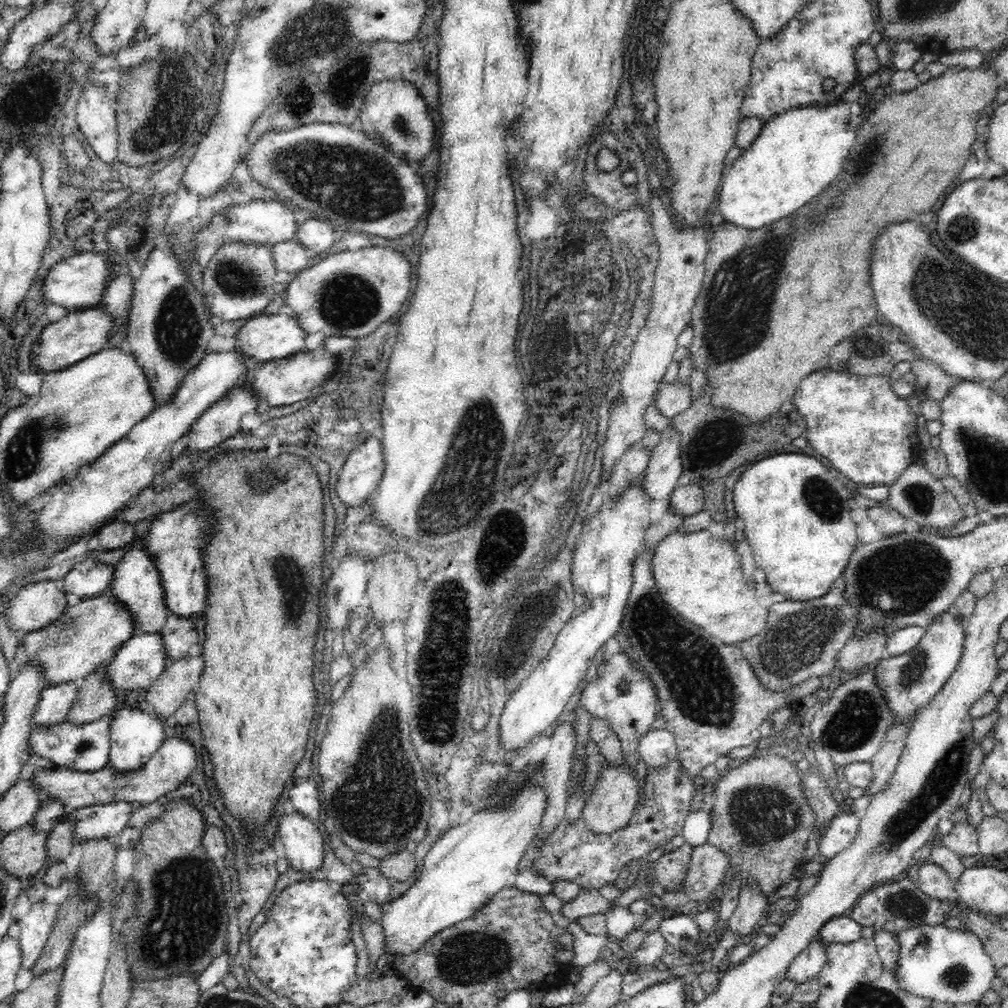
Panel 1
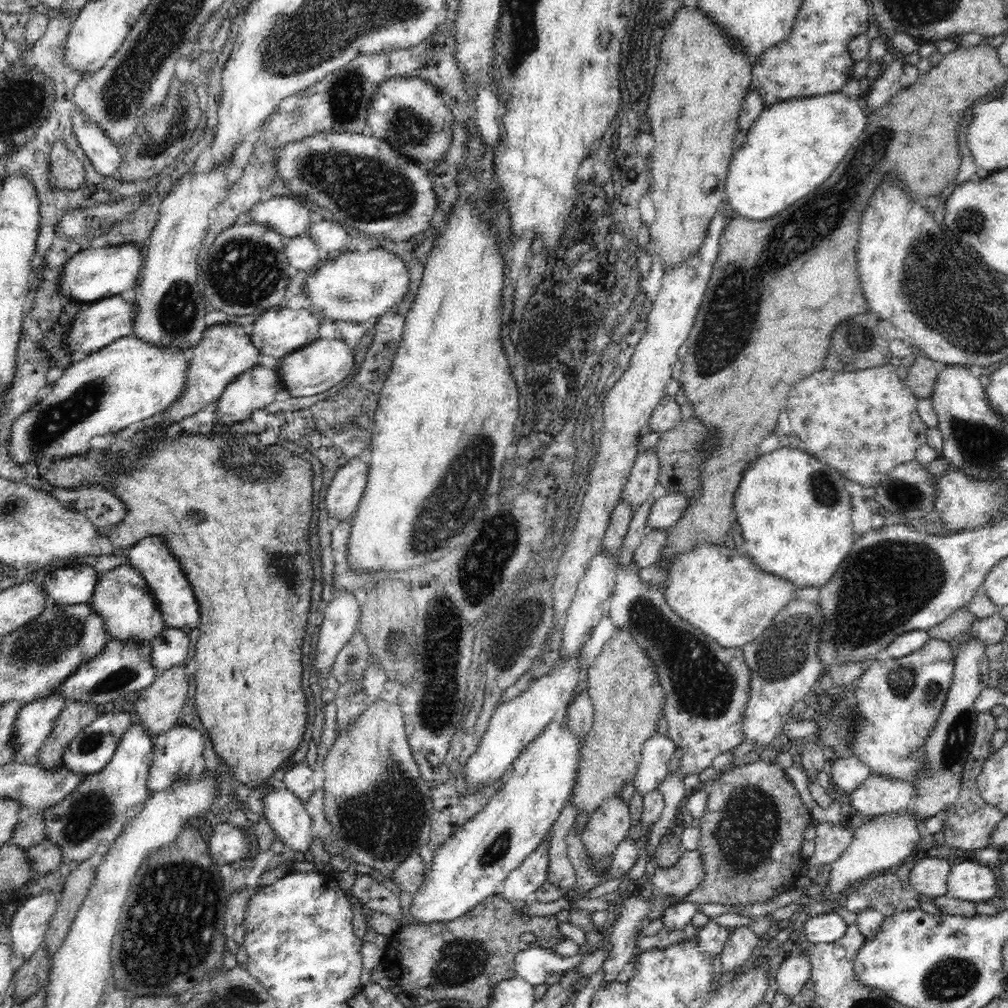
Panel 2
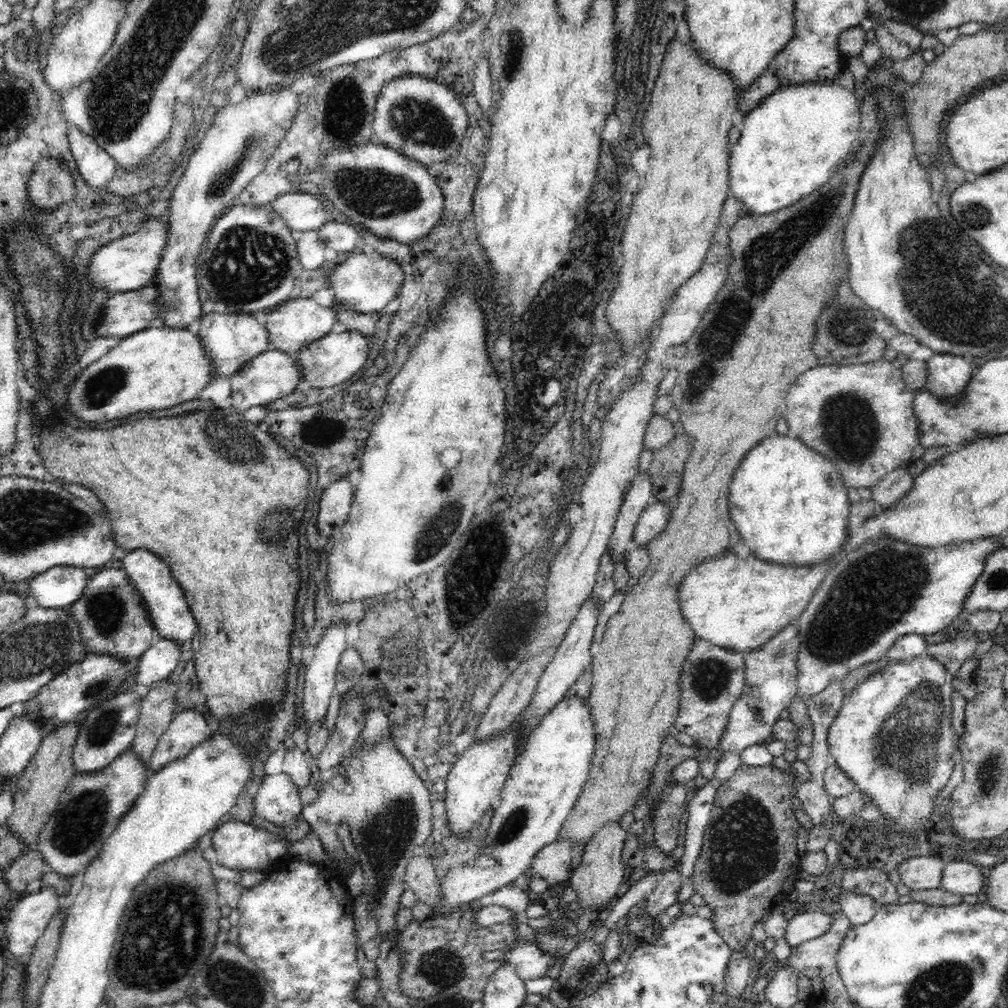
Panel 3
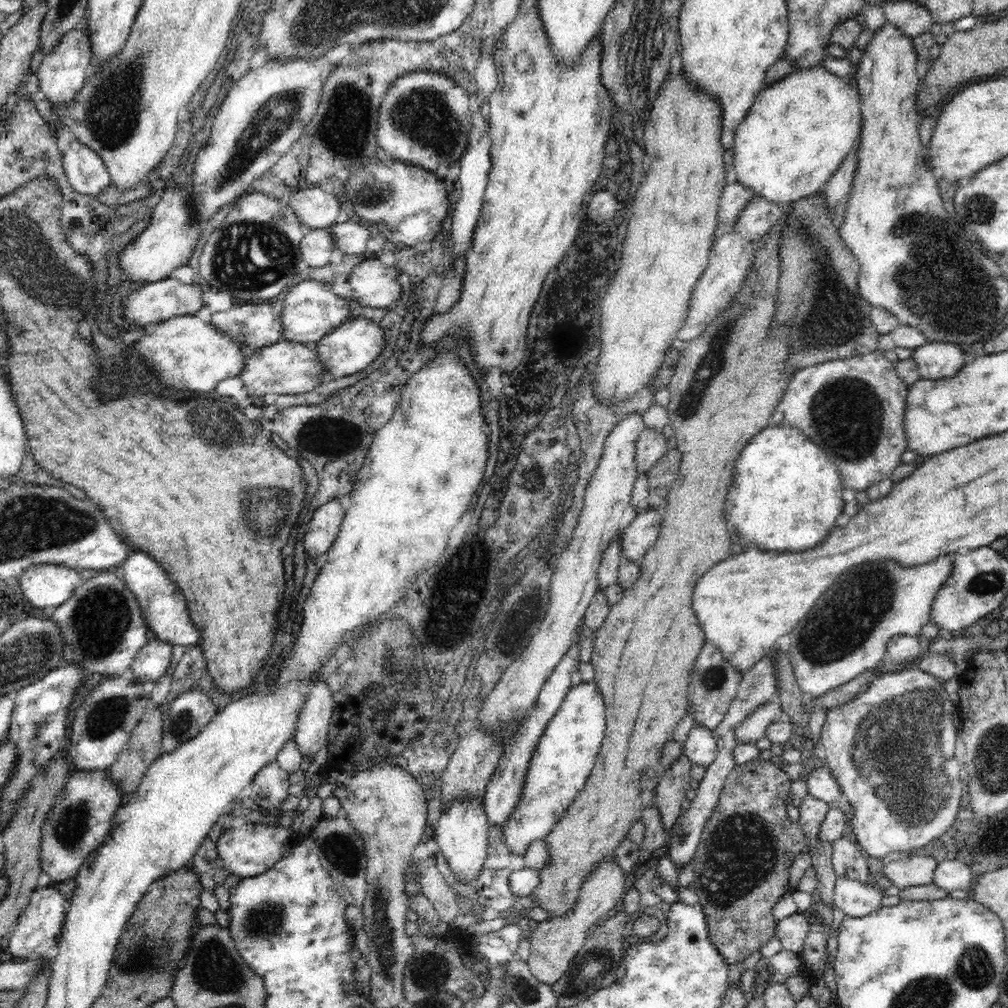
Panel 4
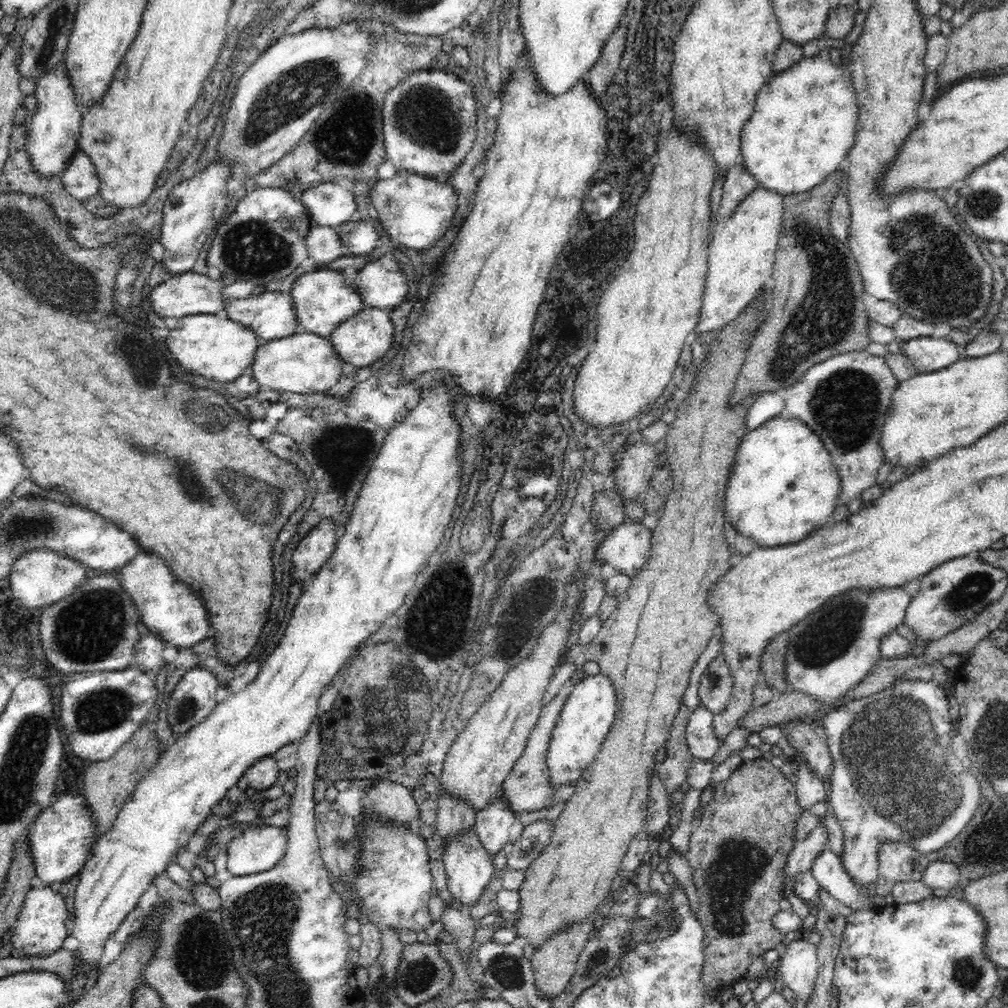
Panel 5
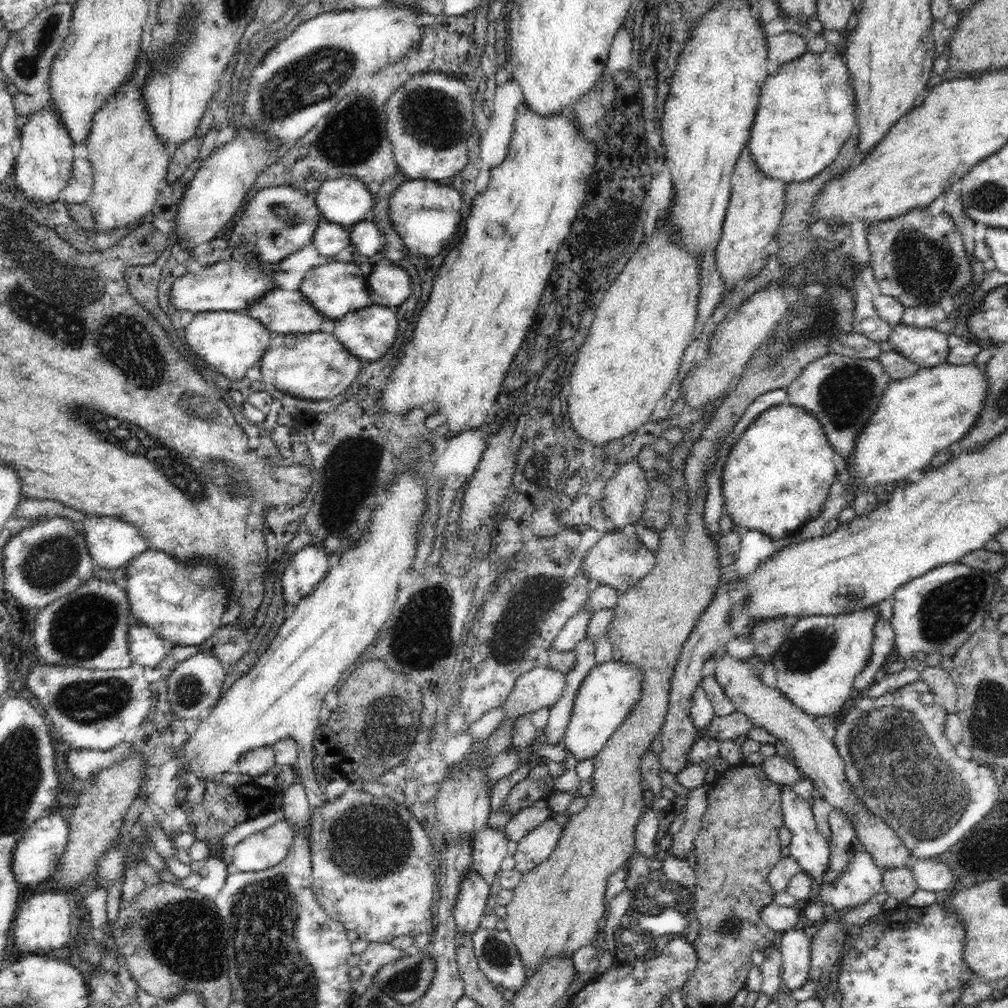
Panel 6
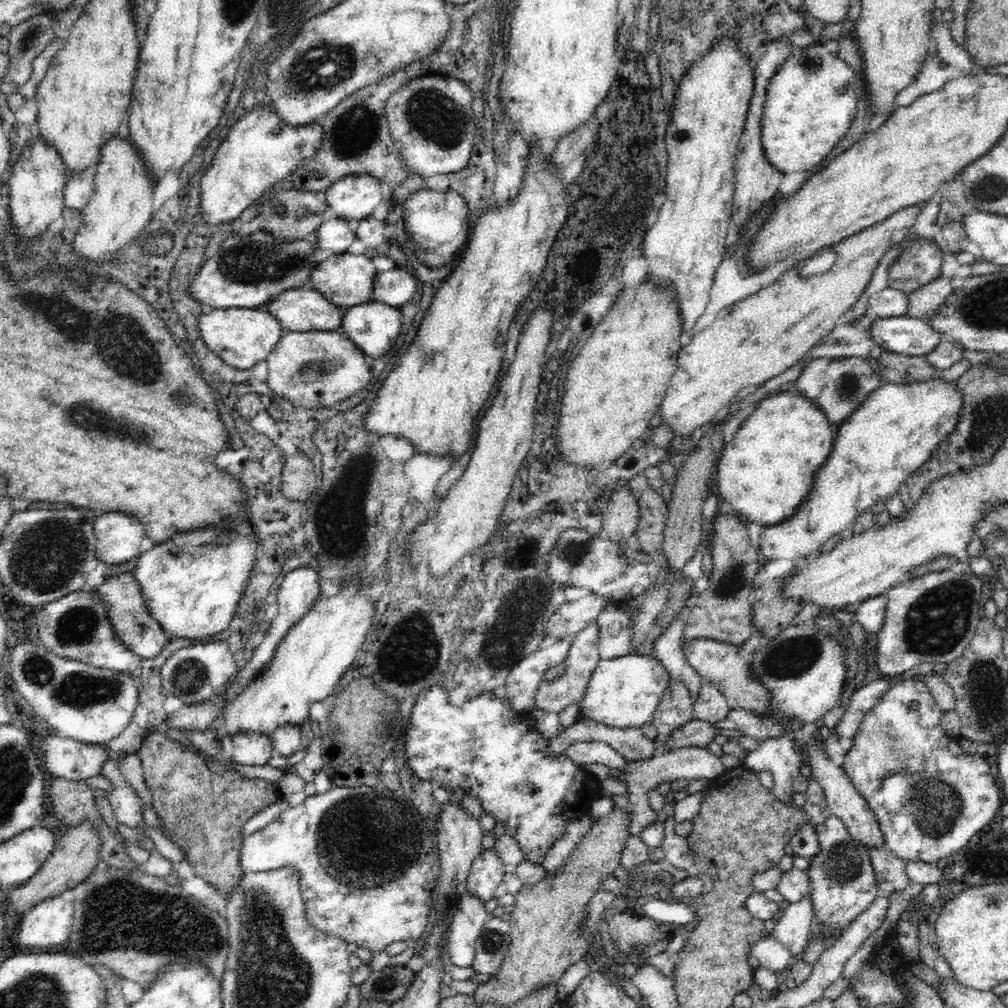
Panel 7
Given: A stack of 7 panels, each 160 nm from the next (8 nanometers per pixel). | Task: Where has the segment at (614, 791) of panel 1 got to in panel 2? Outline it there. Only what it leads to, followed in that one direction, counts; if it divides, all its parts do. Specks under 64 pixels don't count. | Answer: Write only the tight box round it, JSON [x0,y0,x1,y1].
[581,794,631,858]

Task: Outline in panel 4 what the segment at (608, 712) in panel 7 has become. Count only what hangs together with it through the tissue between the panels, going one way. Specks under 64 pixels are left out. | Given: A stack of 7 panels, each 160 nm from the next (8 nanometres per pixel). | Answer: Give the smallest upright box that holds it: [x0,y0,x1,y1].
[502,682,604,854]

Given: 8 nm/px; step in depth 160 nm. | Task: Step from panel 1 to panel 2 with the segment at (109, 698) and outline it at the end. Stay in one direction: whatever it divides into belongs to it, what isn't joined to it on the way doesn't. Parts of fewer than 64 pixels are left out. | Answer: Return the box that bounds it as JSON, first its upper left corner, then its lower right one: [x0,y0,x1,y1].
[37,700,100,771]

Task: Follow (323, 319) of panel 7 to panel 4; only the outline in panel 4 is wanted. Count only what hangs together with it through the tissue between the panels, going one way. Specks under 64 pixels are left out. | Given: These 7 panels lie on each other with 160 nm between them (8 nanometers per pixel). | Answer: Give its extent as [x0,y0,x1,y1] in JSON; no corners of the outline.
[211,303,282,352]

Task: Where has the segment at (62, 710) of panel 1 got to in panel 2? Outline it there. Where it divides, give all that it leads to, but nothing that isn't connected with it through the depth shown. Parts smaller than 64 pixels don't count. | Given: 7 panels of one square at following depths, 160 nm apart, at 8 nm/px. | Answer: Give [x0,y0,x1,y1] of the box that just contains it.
[12,692,66,764]

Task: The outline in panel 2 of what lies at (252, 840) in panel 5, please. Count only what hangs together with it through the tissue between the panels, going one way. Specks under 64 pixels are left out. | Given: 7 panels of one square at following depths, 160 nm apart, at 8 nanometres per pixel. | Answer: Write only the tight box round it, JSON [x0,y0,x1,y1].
[209,823,252,866]

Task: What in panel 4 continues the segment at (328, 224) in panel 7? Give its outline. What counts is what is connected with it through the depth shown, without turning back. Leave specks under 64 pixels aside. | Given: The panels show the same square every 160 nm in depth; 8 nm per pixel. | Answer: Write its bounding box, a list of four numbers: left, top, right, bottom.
[300,229,334,268]

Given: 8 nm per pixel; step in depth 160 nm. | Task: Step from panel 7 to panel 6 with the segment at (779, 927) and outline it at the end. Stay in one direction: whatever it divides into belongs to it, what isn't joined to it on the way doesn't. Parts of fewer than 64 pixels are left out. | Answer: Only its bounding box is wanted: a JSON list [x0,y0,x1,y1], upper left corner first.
[782,929,811,990]

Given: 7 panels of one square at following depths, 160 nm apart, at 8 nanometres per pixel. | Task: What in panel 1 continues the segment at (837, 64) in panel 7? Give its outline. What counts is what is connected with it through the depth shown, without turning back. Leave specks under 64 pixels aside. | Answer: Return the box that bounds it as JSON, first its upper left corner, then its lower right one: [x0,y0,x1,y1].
[718,99,862,228]

